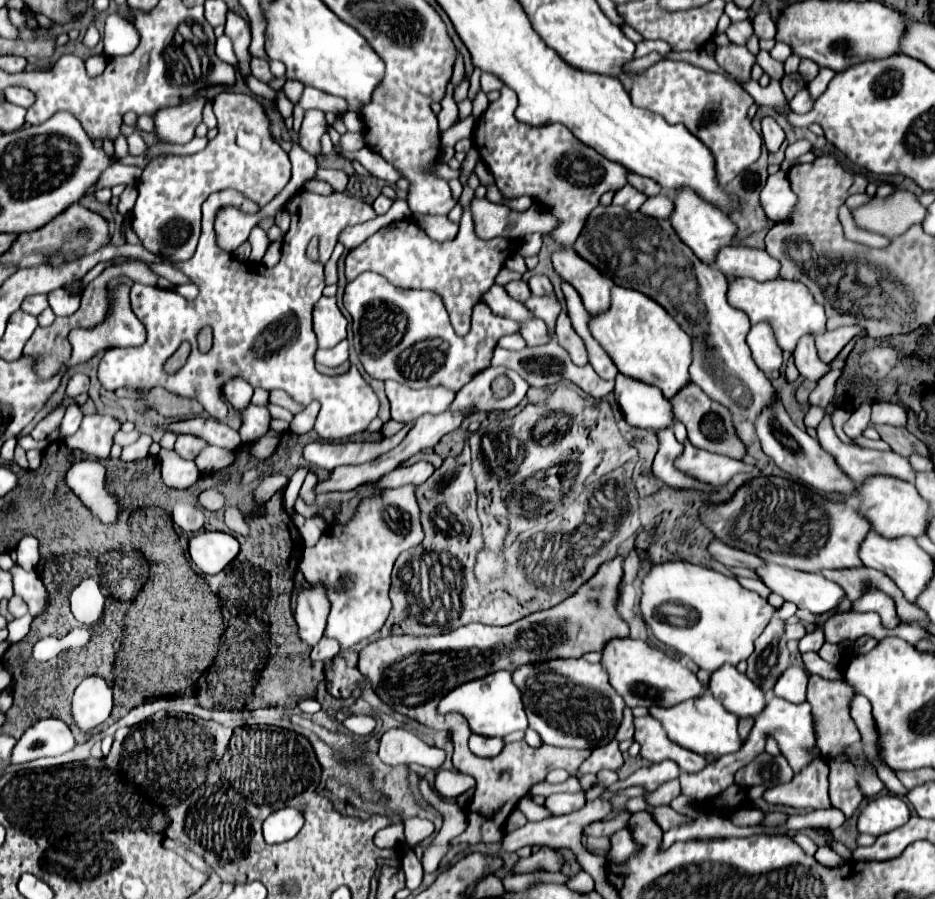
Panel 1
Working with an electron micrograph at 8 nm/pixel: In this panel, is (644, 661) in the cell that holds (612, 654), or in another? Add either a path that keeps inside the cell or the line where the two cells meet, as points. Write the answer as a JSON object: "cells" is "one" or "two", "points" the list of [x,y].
{"cells":"one","points":[[612,656]]}

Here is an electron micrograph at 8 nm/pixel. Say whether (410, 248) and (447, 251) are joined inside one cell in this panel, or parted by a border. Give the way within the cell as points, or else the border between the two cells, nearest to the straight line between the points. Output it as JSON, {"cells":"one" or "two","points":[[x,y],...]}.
{"cells":"one","points":[[417,242]]}

